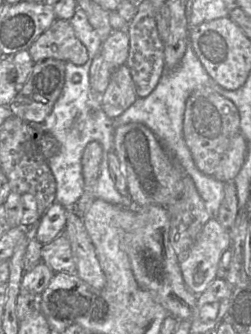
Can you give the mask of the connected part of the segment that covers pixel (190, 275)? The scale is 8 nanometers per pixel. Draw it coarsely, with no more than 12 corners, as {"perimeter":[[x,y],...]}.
{"perimeter":[[211,218],[179,255],[190,291],[218,278],[229,229]]}

